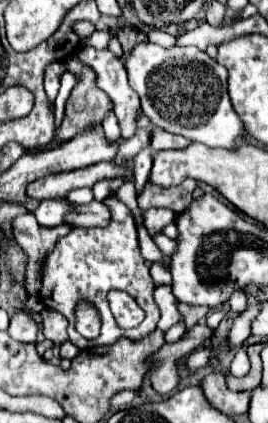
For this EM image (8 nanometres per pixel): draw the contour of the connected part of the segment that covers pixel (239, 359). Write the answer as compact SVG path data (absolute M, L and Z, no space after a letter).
M240 348L232 360L232 366L230 366L230 372L234 376L246 376L250 370L250 360L248 360L248 354L244 348Z

